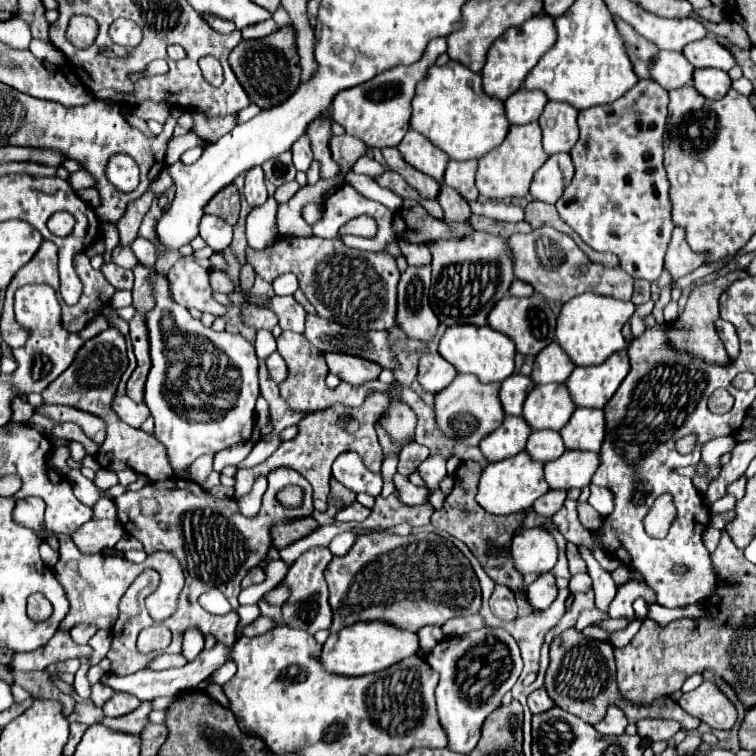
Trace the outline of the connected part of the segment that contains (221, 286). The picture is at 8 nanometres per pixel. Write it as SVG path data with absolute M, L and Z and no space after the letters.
M210 270L210 286L212 286L212 290L222 292L222 294L230 294L234 288L230 278L220 270Z

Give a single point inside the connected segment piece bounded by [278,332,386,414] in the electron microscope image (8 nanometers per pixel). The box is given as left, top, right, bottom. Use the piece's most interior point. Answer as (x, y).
(304, 390)

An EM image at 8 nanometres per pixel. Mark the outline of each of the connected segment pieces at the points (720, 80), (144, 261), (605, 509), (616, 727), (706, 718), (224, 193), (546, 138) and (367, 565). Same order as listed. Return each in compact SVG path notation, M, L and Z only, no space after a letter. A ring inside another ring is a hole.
M706 68L706 70L694 70L694 78L692 78L692 86L706 98L710 100L718 100L722 96L726 96L726 92L730 90L732 80L728 78L726 72L722 70L714 70L714 68Z
M138 236L138 238L132 242L130 248L132 248L134 256L138 258L138 262L140 262L142 266L154 266L154 264L156 264L156 258L158 258L158 246L156 246L154 242L150 242L150 240Z
M590 486L590 498L588 504L600 512L600 514L610 514L614 508L614 496L608 488L598 488L598 486Z
M610 706L606 716L604 716L604 720L594 724L594 728L598 732L602 732L602 734L610 734L612 736L612 734L622 734L626 724L628 724L628 720L626 720L624 712L620 708L616 708L616 706Z
M712 682L698 686L694 692L682 694L678 704L714 730L730 730L736 722L734 704Z
M236 184L226 186L226 190L220 190L220 192L208 202L206 212L208 212L208 214L214 214L214 216L220 216L220 218L224 218L224 220L228 220L228 216L230 216L230 224L234 226L236 220L238 220L238 212L240 212L240 196L238 196Z
M548 102L540 114L542 144L546 154L568 152L578 140L578 110L566 102Z
M386 532L358 534L346 556L334 556L324 571L332 608L330 632L356 622L382 620L400 630L442 626L446 620L480 610L480 584L468 558L436 534L394 536Z

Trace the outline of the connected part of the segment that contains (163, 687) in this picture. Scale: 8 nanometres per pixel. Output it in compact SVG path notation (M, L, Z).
M216 644L214 648L210 650L202 650L196 660L188 662L186 666L182 668L170 668L170 670L160 670L160 672L152 672L152 670L140 670L136 674L130 674L130 676L114 676L114 674L104 674L102 676L102 682L112 686L116 692L130 692L134 696L138 696L140 700L154 700L158 696L174 696L178 694L180 690L188 690L188 688L196 688L200 682L204 682L214 670L218 670L224 662L226 662L226 654L228 650L222 646L222 644Z

